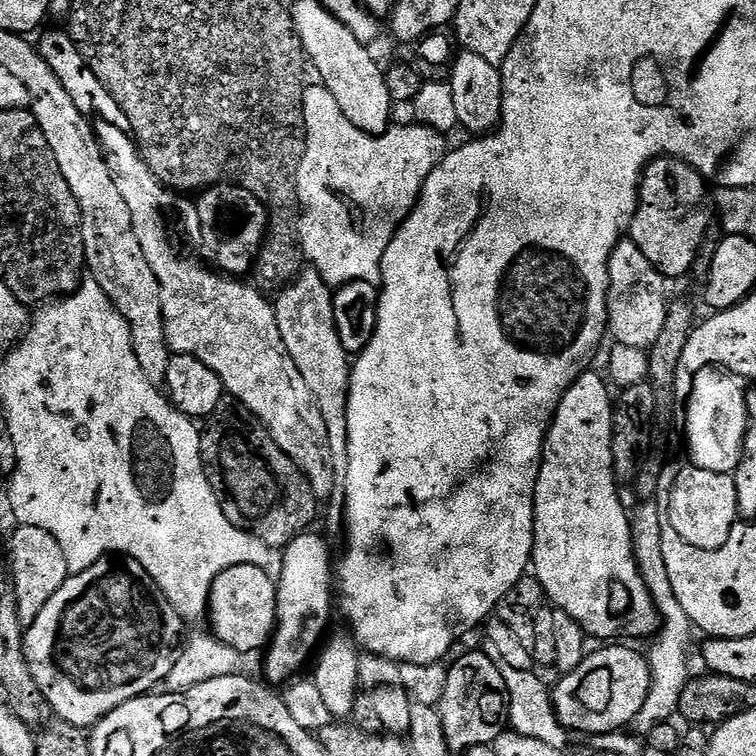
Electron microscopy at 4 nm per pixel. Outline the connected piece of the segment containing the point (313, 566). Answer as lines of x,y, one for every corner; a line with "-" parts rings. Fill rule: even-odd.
312,535
296,536
283,549
284,561
276,580
276,624
266,648
268,661
264,668
269,678
280,685
291,681
299,673
296,671
313,659
318,645
325,639
324,627
332,608
332,560
323,538

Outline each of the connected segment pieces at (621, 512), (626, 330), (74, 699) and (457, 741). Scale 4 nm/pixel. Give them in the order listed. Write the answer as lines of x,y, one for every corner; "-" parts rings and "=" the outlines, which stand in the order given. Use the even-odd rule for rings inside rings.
581,371
573,380
572,385
564,391
564,397
552,415
552,423
548,425
548,431
544,434
544,453
540,455
540,473
534,482
532,489
532,558
530,561
531,575
536,577
542,586
545,597
550,601
553,609
565,612
574,620
581,631
592,636
596,642
636,642
639,636
646,636
655,629
656,611
651,602
651,596
645,590
644,580
636,569
636,557
632,554
632,522
629,509
625,508
621,489
618,487
616,472
612,469
612,405
613,397
608,397
609,385
605,377
596,372
=
622,238
610,254
607,268
606,332
622,346
650,350
662,332
669,301
660,289
662,277
631,238
=
105,558
81,572
74,572
58,590
24,634
24,658
37,688
65,725
91,729
106,714
136,696
153,691
156,683
167,681
181,647
182,617
160,595
140,564
124,558
=
476,650
449,663
447,670
446,690
442,690
438,711
449,751
464,754
469,748
495,745
506,728
504,674
500,665
482,650

